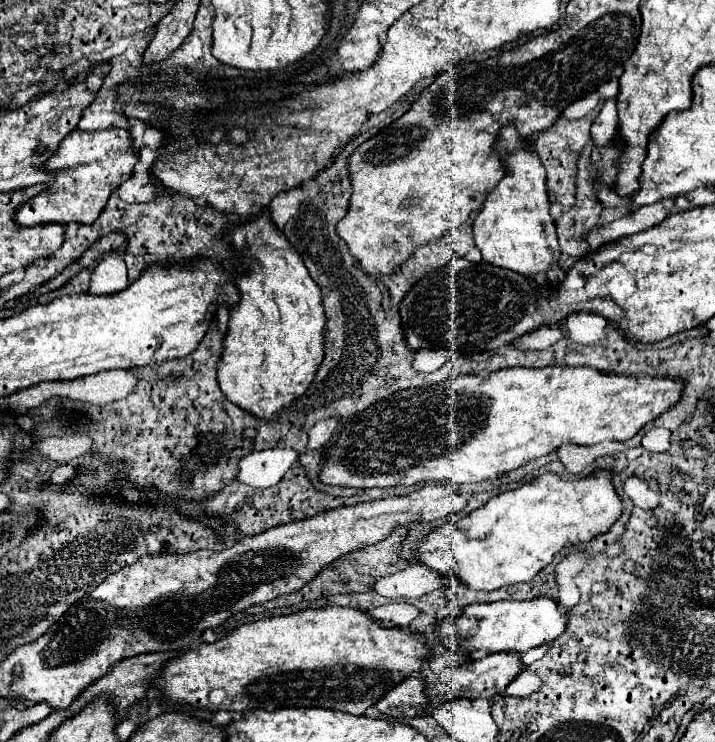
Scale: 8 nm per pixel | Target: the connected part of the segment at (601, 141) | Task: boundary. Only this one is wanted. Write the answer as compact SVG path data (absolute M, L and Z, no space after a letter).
M617 97L605 101L601 113L597 115L593 127L591 127L591 137L595 139L595 145L607 145L615 133L617 133Z

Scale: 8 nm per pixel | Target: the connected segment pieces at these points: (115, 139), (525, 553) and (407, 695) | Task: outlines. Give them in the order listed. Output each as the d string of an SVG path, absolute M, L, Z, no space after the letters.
M103 129L103 131L73 131L69 133L59 149L53 153L53 157L43 165L47 171L51 171L53 179L47 185L45 191L31 197L27 203L19 205L15 209L15 223L21 223L23 227L41 225L41 223L93 223L99 213L103 211L109 195L133 175L133 167L137 163L135 151L133 151L133 139L129 131L125 129Z
M601 471L587 479L565 481L559 475L545 473L535 481L521 485L519 489L499 493L491 497L483 507L471 511L467 517L457 521L447 521L441 527L433 529L425 535L413 549L413 555L425 567L449 575L459 581L463 587L473 591L493 591L505 585L517 585L531 581L541 569L545 569L555 553L565 549L567 545L577 545L581 541L589 541L599 533L605 533L621 515L621 501L613 489L611 475Z
M407 677L397 687L387 691L377 703L375 709L391 717L415 717L423 715L427 699L423 695L423 679Z

